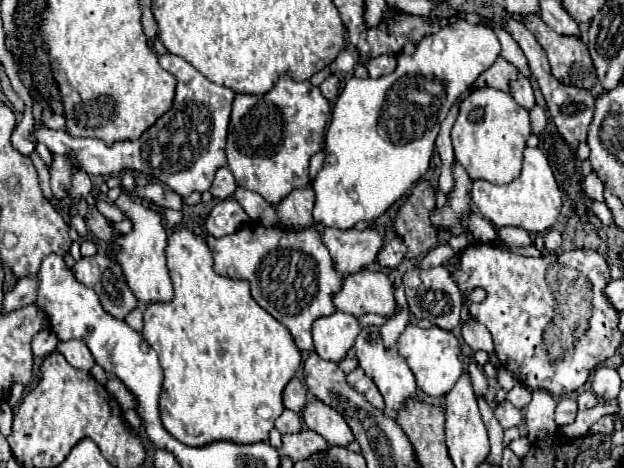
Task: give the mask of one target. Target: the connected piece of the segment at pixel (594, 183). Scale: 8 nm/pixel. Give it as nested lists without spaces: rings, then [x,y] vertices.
[[[591,171],[587,177],[585,177],[585,193],[591,197],[591,199],[595,199],[595,201],[605,201],[603,199],[603,181]]]

